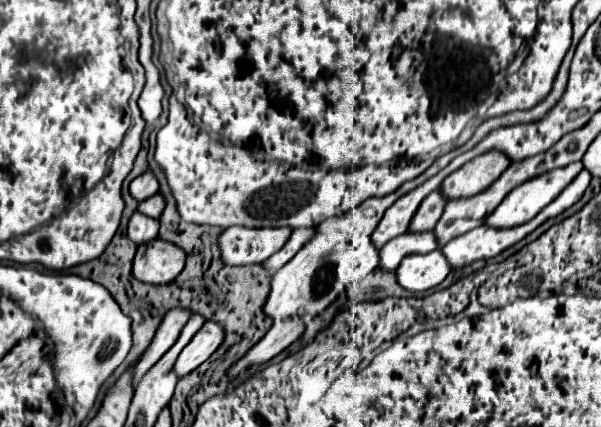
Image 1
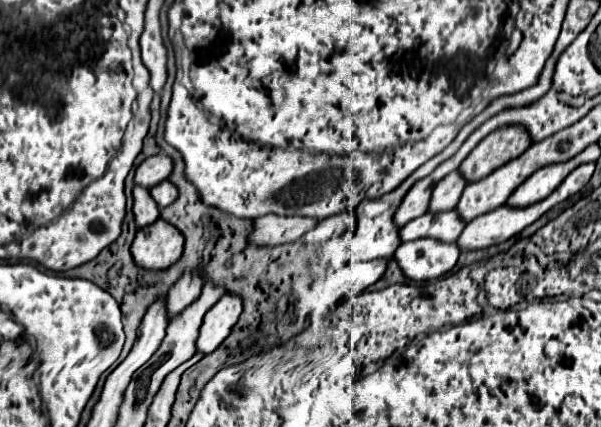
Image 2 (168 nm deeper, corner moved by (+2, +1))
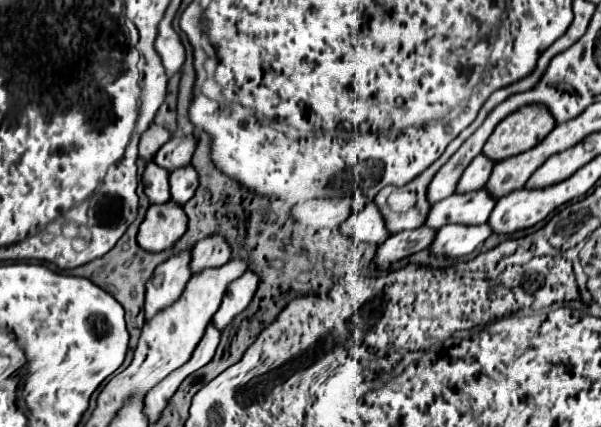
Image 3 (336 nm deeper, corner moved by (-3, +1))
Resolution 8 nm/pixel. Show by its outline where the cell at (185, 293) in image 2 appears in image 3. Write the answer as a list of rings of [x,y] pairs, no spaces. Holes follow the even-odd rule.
[[[212,235],[210,239],[202,239],[194,245],[190,271],[192,275],[198,275],[204,269],[222,267],[228,261],[230,261],[230,247],[226,247],[224,239],[218,239],[218,235]]]

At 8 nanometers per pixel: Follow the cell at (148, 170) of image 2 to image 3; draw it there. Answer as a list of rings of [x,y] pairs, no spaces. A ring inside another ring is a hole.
[[[172,137],[158,149],[152,161],[158,167],[164,167],[166,171],[180,169],[186,167],[186,163],[190,163],[194,147],[196,147],[196,137]]]

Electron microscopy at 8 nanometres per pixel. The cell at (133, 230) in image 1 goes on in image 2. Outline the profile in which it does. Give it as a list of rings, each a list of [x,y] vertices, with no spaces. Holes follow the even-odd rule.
[[[135,185],[133,197],[135,197],[133,213],[135,213],[135,223],[137,223],[137,227],[147,227],[147,225],[153,223],[155,219],[159,219],[159,207],[157,207],[157,203],[153,201],[153,197],[149,195],[149,189],[147,189],[147,187]]]

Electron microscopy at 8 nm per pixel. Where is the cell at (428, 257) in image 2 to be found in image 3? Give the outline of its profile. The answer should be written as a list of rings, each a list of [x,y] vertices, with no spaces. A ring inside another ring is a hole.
[[[446,225],[436,231],[432,243],[430,243],[430,253],[434,257],[450,257],[458,259],[468,253],[472,253],[478,245],[482,245],[490,237],[490,227],[478,225],[478,227],[458,227],[458,225]]]

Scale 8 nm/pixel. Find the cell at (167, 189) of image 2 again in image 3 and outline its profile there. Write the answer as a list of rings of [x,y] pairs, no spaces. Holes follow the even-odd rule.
[[[192,165],[170,173],[170,195],[174,203],[184,205],[194,195],[196,187],[198,187],[198,175]]]

